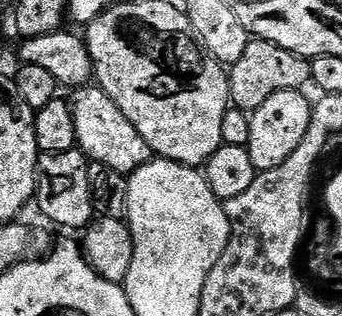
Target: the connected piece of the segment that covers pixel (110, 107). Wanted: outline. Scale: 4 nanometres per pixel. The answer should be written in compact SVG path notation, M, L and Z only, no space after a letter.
M86 86L76 89L71 96L71 107L75 118L75 134L77 148L84 152L94 164L111 166L111 170L121 172L129 177L132 172L139 170L149 163L151 153L147 142L131 122L123 115L123 110L111 102L111 98L100 86Z

